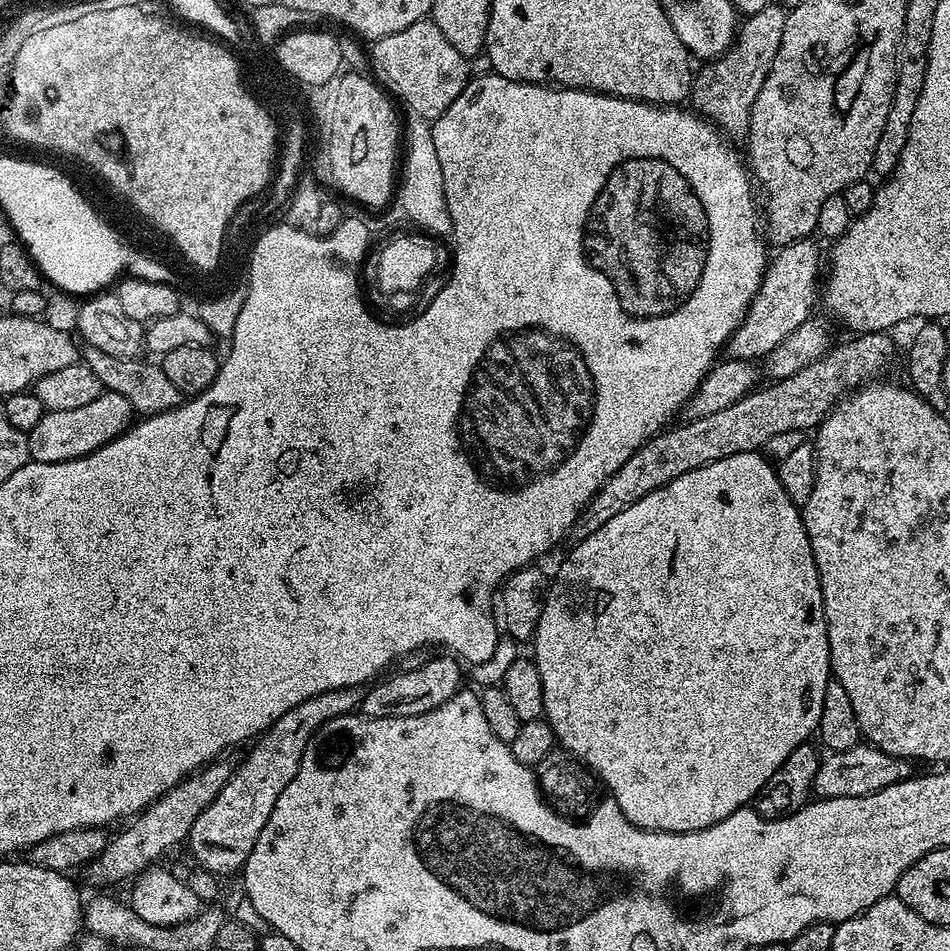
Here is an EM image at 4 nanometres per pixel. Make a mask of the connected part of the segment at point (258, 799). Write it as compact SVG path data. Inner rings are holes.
M362 686L344 687L304 699L286 710L286 714L282 714L282 718L271 724L247 749L248 757L235 767L226 786L218 792L218 798L202 810L188 835L187 847L192 847L193 858L206 871L216 876L228 876L243 869L246 858L250 858L254 850L254 842L258 842L258 834L262 834L262 826L266 826L266 818L270 818L270 810L274 810L274 802L278 802L282 790L286 790L294 774L298 774L312 735L315 737L322 725L329 724L334 718L355 713L361 707L365 693Z

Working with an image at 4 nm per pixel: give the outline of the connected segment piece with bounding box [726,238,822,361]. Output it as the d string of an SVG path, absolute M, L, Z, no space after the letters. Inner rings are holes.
M815 239L799 240L793 244L783 245L780 252L771 257L760 289L750 302L744 321L734 330L728 339L726 352L733 360L751 360L763 358L786 339L786 334L794 334L802 322L813 319L812 312L818 308L822 296L822 272L820 276L820 248Z

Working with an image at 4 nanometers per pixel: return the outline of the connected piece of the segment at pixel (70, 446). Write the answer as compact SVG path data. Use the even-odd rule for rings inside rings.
M107 390L100 393L94 402L87 406L77 406L74 410L45 411L44 417L34 426L34 430L26 433L28 438L28 454L35 462L70 462L106 446L114 438L118 438L134 423L134 413L130 402L122 394L114 394Z

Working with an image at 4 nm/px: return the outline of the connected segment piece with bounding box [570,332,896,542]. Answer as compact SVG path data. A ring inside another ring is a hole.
M861 332L853 335L848 338L852 340L844 340L841 344L839 341L835 346L829 348L826 355L818 358L818 362L810 362L806 370L798 370L798 374L790 374L790 378L769 383L767 385L769 388L757 387L738 402L734 402L734 406L726 406L726 410L718 410L718 414L706 414L706 418L681 423L681 428L672 426L657 436L648 437L647 442L638 450L634 450L634 454L630 454L630 458L626 458L622 466L618 466L616 473L597 490L592 501L584 507L572 528L571 539L574 538L573 541L576 542L585 540L587 536L594 534L594 530L598 530L598 526L606 526L610 518L626 510L626 506L638 502L638 498L646 498L646 494L666 486L666 482L674 482L674 478L682 478L682 474L690 470L701 468L710 462L718 462L730 454L760 452L778 434L786 434L788 431L804 434L808 432L807 428L809 430L819 428L824 417L831 412L839 400L844 399L849 392L875 381L879 377L876 375L891 362L896 348L892 345L890 337L888 332Z

